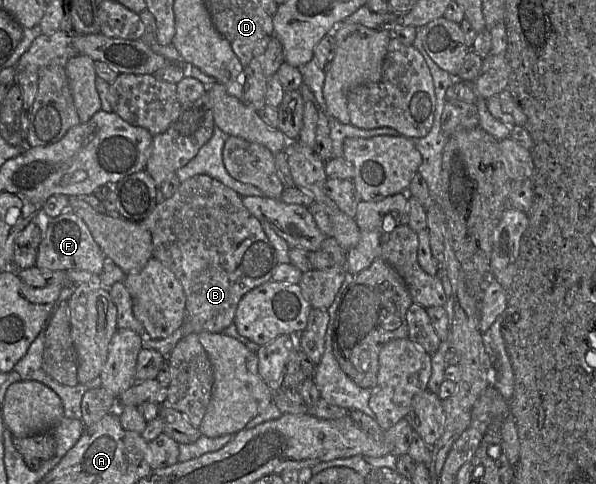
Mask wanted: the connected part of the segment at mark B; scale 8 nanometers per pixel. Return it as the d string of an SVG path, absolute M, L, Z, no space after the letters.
M205 174L195 175L181 182L170 198L162 199L145 219L137 222L140 222L151 234L153 257L174 273L183 288L186 297L186 315L182 324L184 336L201 332L223 333L229 325L234 323L235 312L240 299L250 290L270 281L275 268L279 264L275 248L264 233L260 222L243 205L242 197L220 181Z

